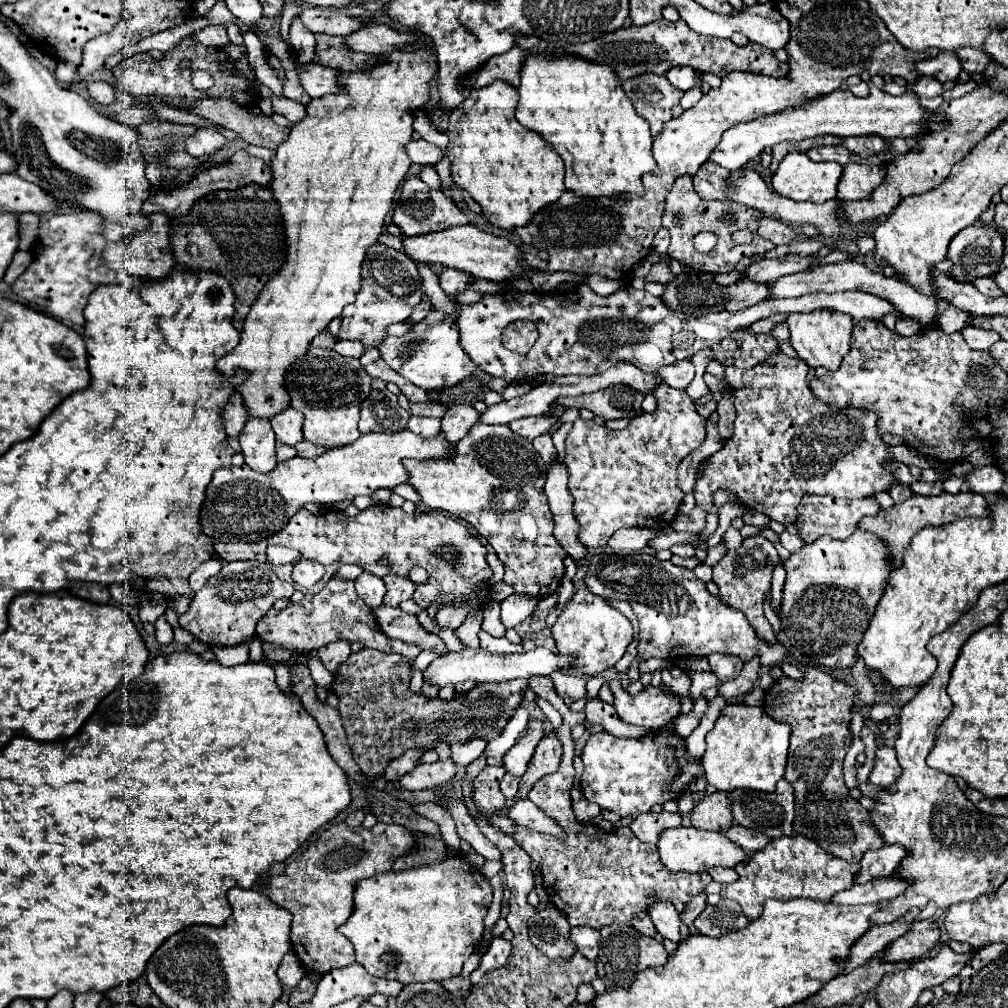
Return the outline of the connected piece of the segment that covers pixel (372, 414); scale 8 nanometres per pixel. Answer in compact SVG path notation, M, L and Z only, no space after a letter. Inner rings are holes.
M371 390L361 404L359 432L391 434L395 430L405 430L409 416L411 414L397 404L395 394L391 394L389 390Z

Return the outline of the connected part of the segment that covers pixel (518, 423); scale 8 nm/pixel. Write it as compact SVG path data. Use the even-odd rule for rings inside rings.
M529 416L529 418L519 418L519 420L513 420L511 424L509 424L509 428L515 432L515 434L519 434L519 436L523 436L523 438L529 438L529 440L533 440L535 436L543 436L543 432L547 432L547 430L551 430L553 428L553 424L557 422L557 416Z

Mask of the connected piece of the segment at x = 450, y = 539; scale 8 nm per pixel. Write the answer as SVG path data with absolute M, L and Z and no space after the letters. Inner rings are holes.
M373 504L367 510L361 510L357 516L347 516L343 512L325 512L311 514L301 508L281 532L259 542L215 542L213 548L217 556L225 562L231 560L259 560L265 562L265 548L271 544L281 544L301 552L301 558L317 560L325 566L323 584L343 566L357 564L363 570L385 576L399 574L407 576L413 566L421 566L429 572L429 582L415 588L413 600L421 608L429 608L431 602L441 606L451 604L453 600L467 602L473 592L481 590L485 582L491 580L493 572L485 560L485 544L473 536L461 520L447 516L443 512L423 512L419 516L405 514L403 508L393 508L389 504ZM441 552L441 554L435 554Z

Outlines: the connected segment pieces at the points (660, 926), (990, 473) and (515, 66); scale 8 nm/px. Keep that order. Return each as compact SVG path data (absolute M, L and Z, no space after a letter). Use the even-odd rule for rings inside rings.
M657 902L651 908L649 916L651 916L657 932L663 938L679 944L681 940L685 940L689 936L689 928L681 922L681 918L679 918L679 914L677 914L677 910L673 908L671 902Z
M995 466L975 468L963 480L969 490L979 492L979 494L995 494L1005 486L1005 476Z
M513 46L503 56L495 58L491 56L491 60L487 60L487 64L483 64L483 68L479 68L479 72L471 76L471 80L467 80L467 88L477 90L481 86L491 84L493 80L509 80L513 88L519 88L521 66L523 66L523 50L519 46Z

